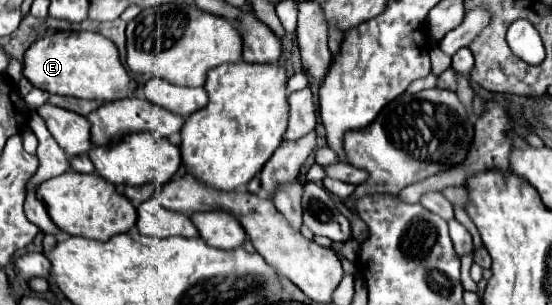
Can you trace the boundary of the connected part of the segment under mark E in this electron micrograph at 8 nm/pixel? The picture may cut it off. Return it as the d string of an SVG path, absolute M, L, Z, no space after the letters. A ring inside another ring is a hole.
M55 32L37 38L23 56L23 76L49 94L75 96L85 100L113 102L129 98L135 92L135 82L129 78L119 60L115 44L97 32Z

